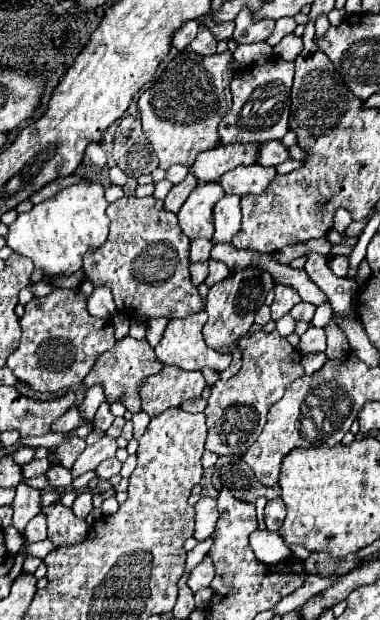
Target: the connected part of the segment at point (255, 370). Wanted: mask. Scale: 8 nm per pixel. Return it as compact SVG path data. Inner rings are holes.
M254 331L240 339L242 349L242 369L228 381L216 381L212 385L212 395L208 397L208 407L204 409L208 439L206 449L216 455L242 455L266 425L266 413L286 391L286 387L304 375L300 365L300 353L278 333Z

